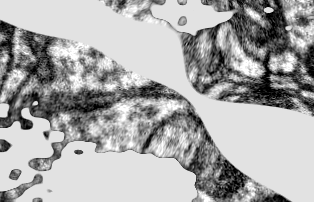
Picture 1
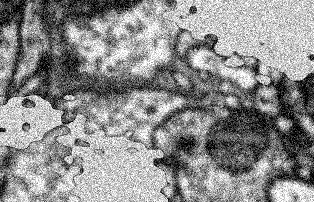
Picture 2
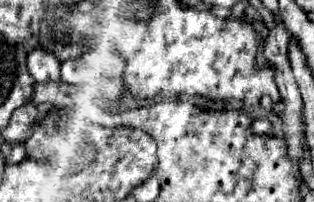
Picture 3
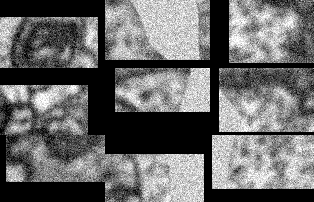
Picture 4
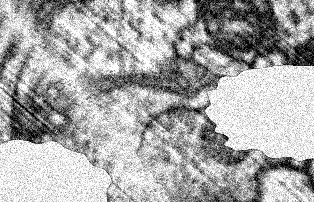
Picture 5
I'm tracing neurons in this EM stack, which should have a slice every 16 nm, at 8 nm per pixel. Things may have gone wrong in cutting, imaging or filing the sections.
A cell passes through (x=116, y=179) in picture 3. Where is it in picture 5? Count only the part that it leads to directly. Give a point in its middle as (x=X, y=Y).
(x=215, y=154)

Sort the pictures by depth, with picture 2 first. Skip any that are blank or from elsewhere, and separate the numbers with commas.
2, 4, 1, 5, 3

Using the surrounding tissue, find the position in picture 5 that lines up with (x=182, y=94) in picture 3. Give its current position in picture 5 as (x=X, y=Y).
(x=122, y=78)

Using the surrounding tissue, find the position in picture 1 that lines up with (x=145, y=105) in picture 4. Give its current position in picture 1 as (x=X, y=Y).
(x=149, y=121)

